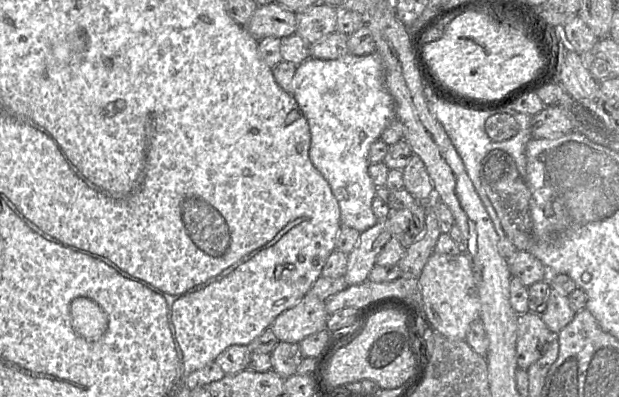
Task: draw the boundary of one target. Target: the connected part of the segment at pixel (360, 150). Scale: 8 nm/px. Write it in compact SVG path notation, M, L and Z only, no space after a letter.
M348 54L333 60L308 58L306 61L296 66L295 74L292 80L292 96L294 97L299 108L306 117L309 125L311 135L311 143L309 148L310 160L316 167L316 169L329 183L331 190L338 201L340 208L341 226L354 228L360 233L362 233L363 231L369 229L378 222L378 219L372 210L372 201L376 196L377 188L368 174L369 148L373 142L380 139L381 133L388 126L388 124L393 119L397 118L394 100L385 86L384 69L379 56L377 54L369 54L364 56L355 56Z

